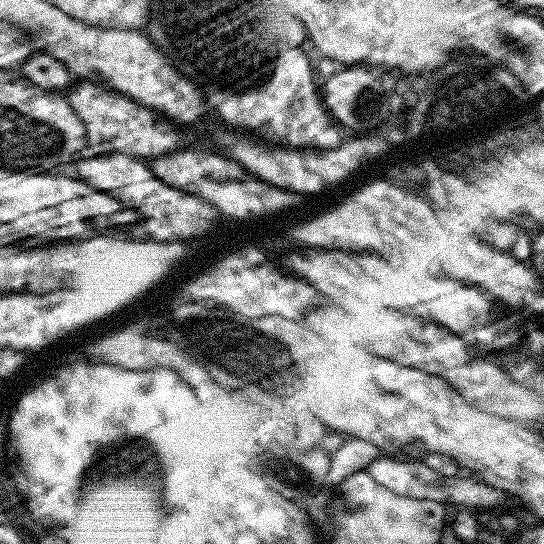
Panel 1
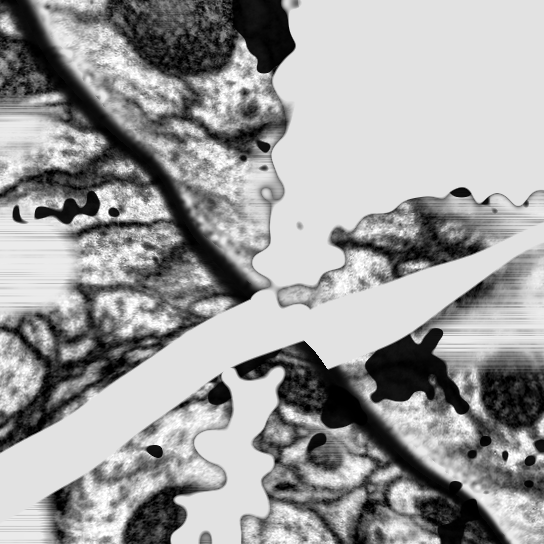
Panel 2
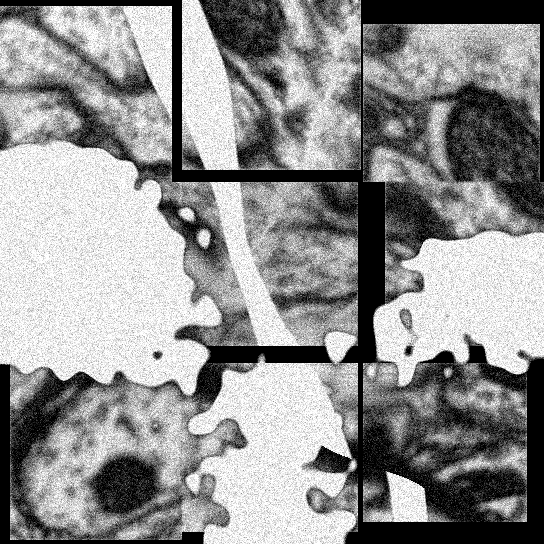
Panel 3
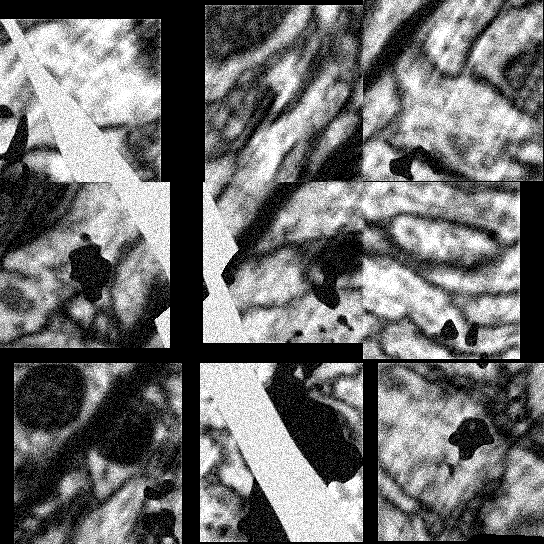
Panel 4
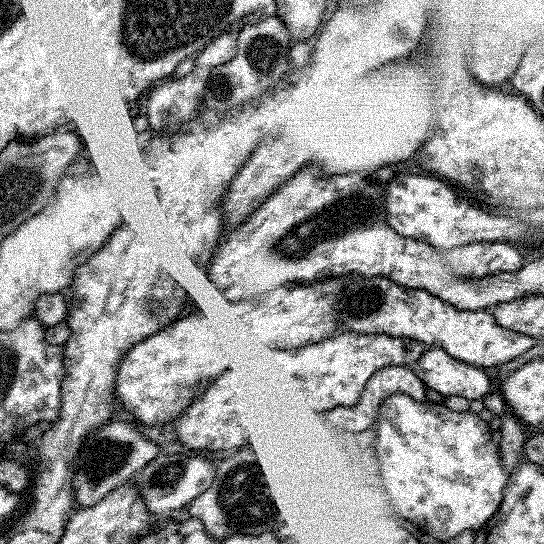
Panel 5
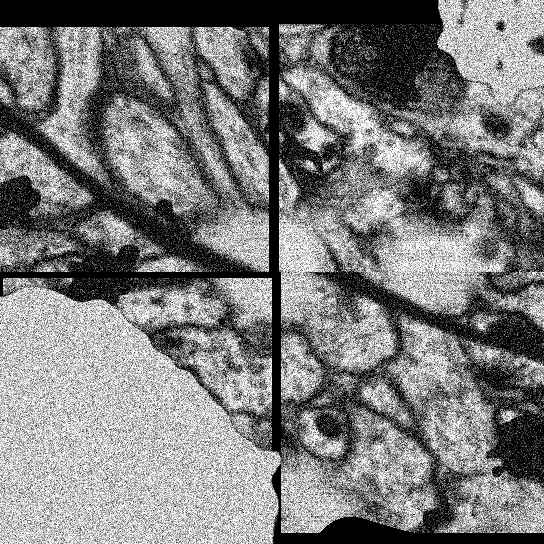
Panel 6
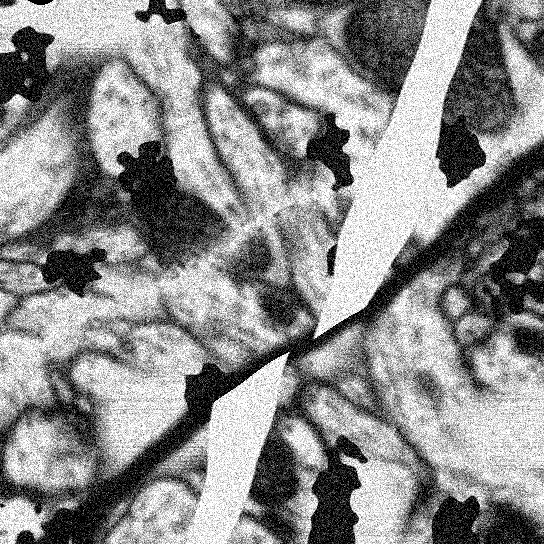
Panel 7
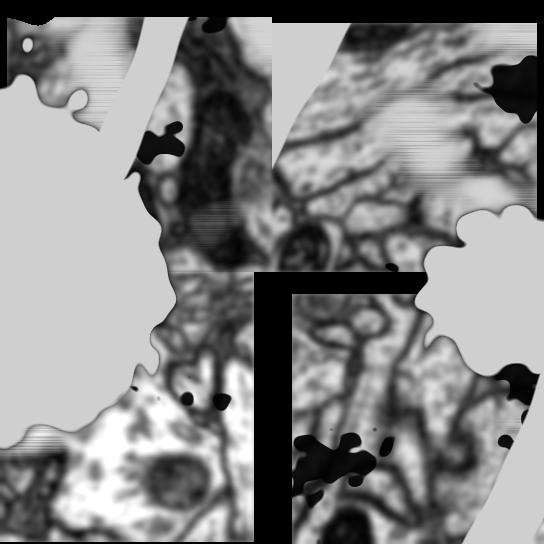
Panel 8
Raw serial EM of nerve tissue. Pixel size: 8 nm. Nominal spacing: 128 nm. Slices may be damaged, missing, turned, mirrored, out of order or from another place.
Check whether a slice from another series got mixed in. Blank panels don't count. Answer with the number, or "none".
none

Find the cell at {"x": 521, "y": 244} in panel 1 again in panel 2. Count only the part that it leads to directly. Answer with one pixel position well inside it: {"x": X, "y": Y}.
{"x": 524, "y": 427}

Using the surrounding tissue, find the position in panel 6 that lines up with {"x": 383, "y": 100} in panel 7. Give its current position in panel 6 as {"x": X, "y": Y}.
{"x": 388, "y": 116}

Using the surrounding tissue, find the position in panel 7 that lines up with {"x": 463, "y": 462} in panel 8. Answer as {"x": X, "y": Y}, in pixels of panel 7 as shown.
{"x": 369, "y": 448}

